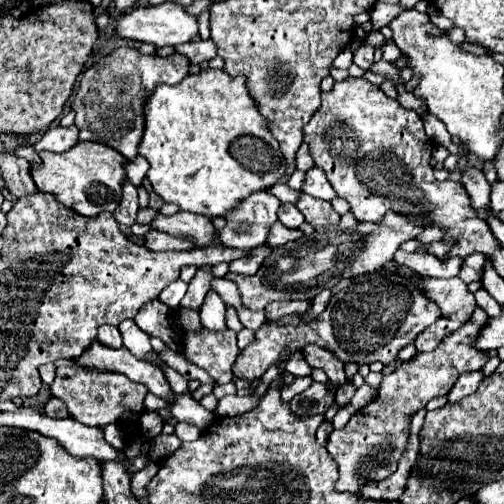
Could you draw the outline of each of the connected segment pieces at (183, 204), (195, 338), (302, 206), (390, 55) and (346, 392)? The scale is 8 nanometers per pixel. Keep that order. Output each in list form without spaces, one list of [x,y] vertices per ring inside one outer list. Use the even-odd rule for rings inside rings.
[[[202,70],[200,74],[190,74],[188,78],[184,78],[180,84],[168,86],[168,84],[160,84],[152,98],[148,98],[148,106],[144,106],[144,114],[146,114],[146,130],[144,130],[144,138],[140,142],[138,154],[144,156],[150,162],[150,170],[148,170],[148,180],[152,182],[152,188],[156,194],[160,194],[164,198],[164,202],[174,202],[180,206],[180,210],[192,212],[192,214],[202,214],[206,218],[216,218],[216,216],[226,216],[232,210],[236,210],[252,192],[256,190],[268,190],[270,186],[274,186],[280,178],[286,176],[286,164],[284,164],[284,156],[278,152],[280,146],[276,144],[276,138],[272,136],[270,128],[268,128],[268,120],[260,114],[258,104],[254,102],[254,98],[248,92],[246,86],[246,78],[244,76],[228,76],[224,70]]]
[[[210,332],[184,334],[182,342],[186,346],[186,358],[204,368],[216,384],[226,384],[232,380],[232,366],[240,354],[236,346],[236,332]]]
[[[302,194],[302,198],[298,200],[296,208],[304,214],[306,222],[312,224],[312,228],[334,226],[334,224],[340,222],[340,214],[334,212],[334,208],[330,206],[330,202],[312,198],[312,196],[308,196],[308,194]]]
[[[386,40],[386,44],[382,46],[382,52],[384,52],[384,60],[388,60],[388,62],[396,62],[402,56],[402,52],[398,50],[398,46],[392,40]]]
[[[353,384],[343,385],[336,391],[336,403],[338,407],[343,407],[350,402],[357,388]]]

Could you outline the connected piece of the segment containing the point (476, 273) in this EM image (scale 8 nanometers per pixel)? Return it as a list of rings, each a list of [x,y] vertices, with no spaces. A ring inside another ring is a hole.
[[[474,254],[468,260],[464,260],[464,272],[460,272],[460,278],[470,284],[474,280],[482,280],[484,276],[484,266],[486,266],[488,258],[482,254]]]

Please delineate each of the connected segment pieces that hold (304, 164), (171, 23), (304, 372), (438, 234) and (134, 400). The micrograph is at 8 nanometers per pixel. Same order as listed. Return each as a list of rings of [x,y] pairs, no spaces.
[[[302,144],[296,152],[296,168],[298,170],[310,170],[314,166],[314,160],[310,158],[310,152],[308,152],[308,144]]]
[[[164,2],[160,6],[136,6],[120,16],[116,32],[120,38],[150,42],[158,48],[162,48],[166,44],[176,46],[176,44],[190,42],[198,36],[198,16],[188,14],[186,8],[182,4],[176,4],[176,2]]]
[[[296,352],[290,356],[289,360],[286,363],[285,369],[295,377],[308,376],[313,370],[306,362],[301,352]]]
[[[436,226],[424,228],[424,232],[420,236],[416,236],[416,240],[422,242],[422,244],[432,244],[432,242],[438,242],[440,238],[442,238],[442,230],[436,228]]]
[[[72,366],[72,368],[56,370],[56,380],[50,384],[50,392],[52,392],[52,396],[66,402],[70,416],[76,418],[78,422],[84,422],[88,426],[98,426],[98,428],[106,426],[110,422],[118,422],[118,424],[130,428],[130,422],[126,422],[122,418],[122,414],[126,410],[142,412],[144,410],[142,402],[144,402],[144,396],[148,390],[144,390],[144,386],[132,382],[124,374],[114,374],[114,372],[96,374],[96,372],[86,372],[80,366]]]

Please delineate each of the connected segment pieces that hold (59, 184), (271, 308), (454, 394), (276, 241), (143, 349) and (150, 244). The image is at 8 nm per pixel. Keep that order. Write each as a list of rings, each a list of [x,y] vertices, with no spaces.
[[[78,142],[68,152],[42,152],[40,158],[42,164],[32,164],[32,178],[40,192],[56,194],[58,202],[82,216],[98,216],[104,210],[114,212],[118,208],[126,182],[126,158],[118,150],[100,142]]]
[[[272,302],[266,306],[266,320],[274,322],[280,320],[286,314],[304,314],[306,310],[310,310],[310,302]]]
[[[482,370],[462,374],[462,376],[458,378],[458,382],[452,386],[452,390],[448,392],[448,404],[456,404],[456,402],[460,402],[462,398],[470,396],[472,392],[476,392],[476,390],[478,390],[478,384],[482,382],[482,378],[484,378]]]
[[[276,222],[276,226],[272,226],[270,234],[268,234],[268,244],[272,248],[280,248],[284,246],[286,242],[292,242],[292,240],[300,240],[304,234],[300,230],[290,230],[286,226],[282,226],[280,222]]]
[[[124,320],[124,322],[118,326],[118,330],[122,332],[124,346],[126,346],[126,348],[136,356],[136,358],[144,360],[146,354],[152,352],[150,336],[148,336],[144,330],[140,330],[140,328],[136,326],[134,320]]]
[[[150,232],[146,234],[146,248],[156,250],[156,252],[164,252],[164,250],[192,250],[194,244],[176,236],[170,236],[166,232]]]

